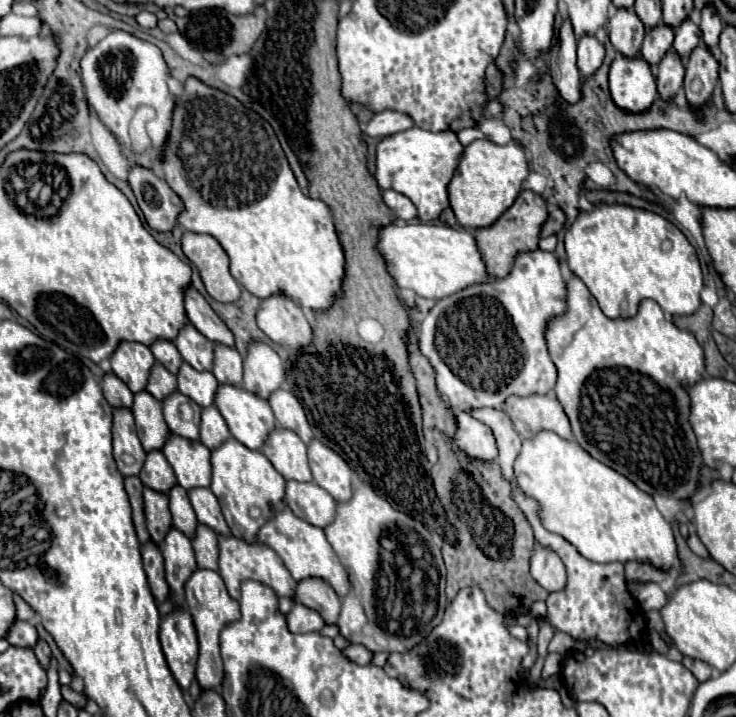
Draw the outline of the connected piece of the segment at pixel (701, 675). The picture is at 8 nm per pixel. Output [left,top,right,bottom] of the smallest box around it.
[683,656,711,682]

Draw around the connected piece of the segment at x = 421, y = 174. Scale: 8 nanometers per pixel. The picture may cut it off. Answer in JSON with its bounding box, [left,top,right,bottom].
[375,128,463,222]

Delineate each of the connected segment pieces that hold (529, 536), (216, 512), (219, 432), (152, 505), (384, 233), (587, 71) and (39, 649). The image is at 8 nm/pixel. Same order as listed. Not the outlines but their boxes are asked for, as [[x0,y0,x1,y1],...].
[[409,328,549,614],[189,488,231,536],[201,406,231,450],[143,488,173,546],[379,224,495,300],[577,36,605,80],[33,638,51,670]]

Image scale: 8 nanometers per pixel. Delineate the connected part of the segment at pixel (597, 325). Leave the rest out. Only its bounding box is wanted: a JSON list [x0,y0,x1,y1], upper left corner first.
[545,276,703,502]

